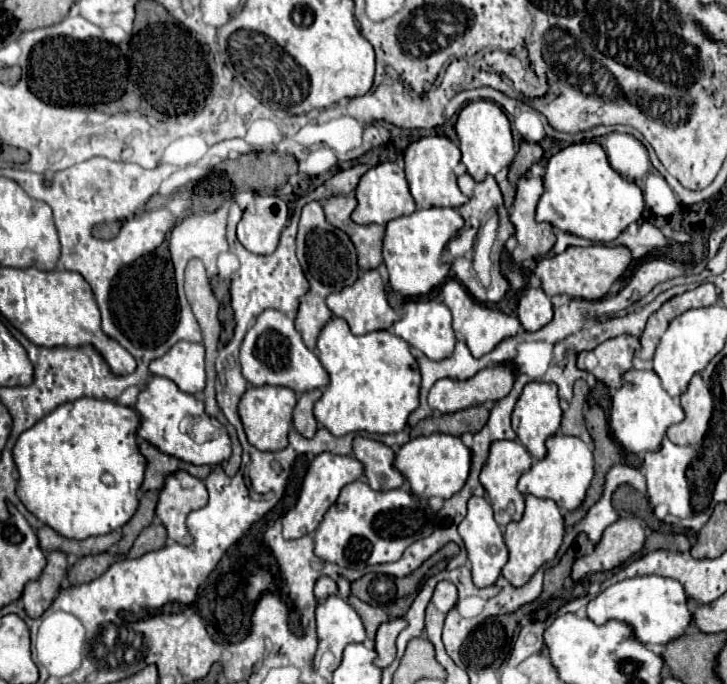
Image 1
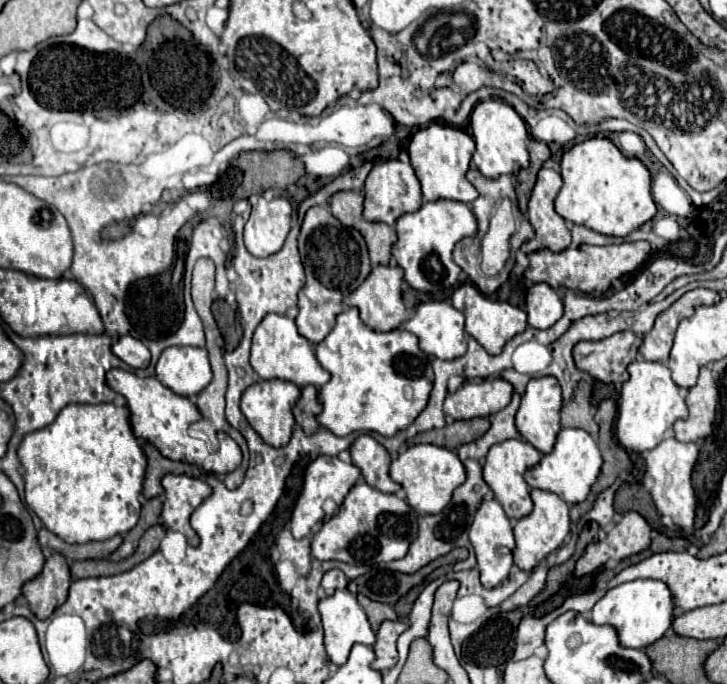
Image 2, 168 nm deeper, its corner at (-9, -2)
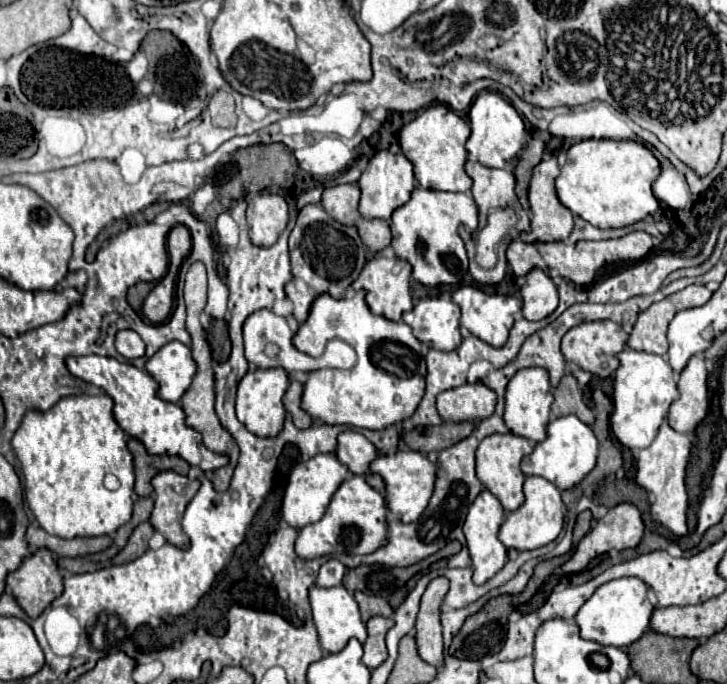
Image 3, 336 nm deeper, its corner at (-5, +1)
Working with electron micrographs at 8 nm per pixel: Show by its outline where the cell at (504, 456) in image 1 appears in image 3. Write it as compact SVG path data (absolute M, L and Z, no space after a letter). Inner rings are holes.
M492 434L484 438L476 450L476 476L484 484L486 490L490 490L502 504L506 512L514 512L524 502L524 474L520 470L520 462L526 454L530 454L532 444L516 434Z

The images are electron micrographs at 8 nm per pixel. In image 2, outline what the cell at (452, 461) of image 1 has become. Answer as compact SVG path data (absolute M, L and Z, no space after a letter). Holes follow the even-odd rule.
M414 445L390 463L390 479L402 485L402 489L406 491L406 501L414 511L422 515L434 515L450 503L450 493L458 485L462 485L462 481L466 479L466 469L458 455L450 449L436 445Z

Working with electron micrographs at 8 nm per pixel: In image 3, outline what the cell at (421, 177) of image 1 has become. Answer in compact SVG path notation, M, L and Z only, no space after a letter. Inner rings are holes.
M430 106L412 122L400 130L400 148L404 156L414 164L414 174L420 188L446 190L446 192L470 192L472 178L464 172L466 140L470 138L470 126L448 106Z

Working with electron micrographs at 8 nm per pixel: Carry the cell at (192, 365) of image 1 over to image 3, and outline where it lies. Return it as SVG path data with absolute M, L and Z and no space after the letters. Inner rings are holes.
M182 342L164 344L148 362L148 374L160 384L160 398L178 404L182 394L188 390L196 366L190 348Z

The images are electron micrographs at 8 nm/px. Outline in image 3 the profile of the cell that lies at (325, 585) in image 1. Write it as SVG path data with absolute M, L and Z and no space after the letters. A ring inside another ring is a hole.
M330 558L328 562L322 564L322 568L320 568L320 572L318 572L318 578L316 578L316 584L322 586L322 588L340 586L344 574L346 574L346 566L344 566L342 562Z

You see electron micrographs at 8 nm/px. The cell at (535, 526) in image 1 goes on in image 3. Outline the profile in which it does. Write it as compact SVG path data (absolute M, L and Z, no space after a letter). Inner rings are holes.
M528 476L524 482L524 494L524 504L518 510L506 514L506 520L498 534L500 542L506 548L514 548L518 552L536 550L554 542L564 526L564 502L560 498L560 490L552 482L548 482L542 476Z

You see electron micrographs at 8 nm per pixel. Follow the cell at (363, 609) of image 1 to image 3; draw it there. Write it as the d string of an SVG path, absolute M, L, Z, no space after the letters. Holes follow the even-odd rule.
M354 592L354 598L356 598L358 606L360 606L364 622L368 622L372 616L392 616L394 614L394 610L390 608L390 604L384 598L368 596L364 592Z

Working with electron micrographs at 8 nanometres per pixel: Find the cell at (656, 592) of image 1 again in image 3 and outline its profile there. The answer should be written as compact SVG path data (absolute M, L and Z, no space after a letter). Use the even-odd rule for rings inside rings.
M618 578L602 584L590 600L578 610L576 622L580 626L580 636L586 640L594 640L604 646L628 648L634 644L650 626L652 618L652 602L648 600L648 586L640 578Z

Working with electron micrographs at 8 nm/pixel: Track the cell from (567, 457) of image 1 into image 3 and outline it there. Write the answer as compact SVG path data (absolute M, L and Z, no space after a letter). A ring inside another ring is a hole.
M574 414L554 418L548 424L548 436L546 440L538 442L534 452L524 456L522 460L522 472L526 476L542 476L550 480L558 490L570 490L582 482L582 478L596 466L598 456L598 440L594 432L580 422Z

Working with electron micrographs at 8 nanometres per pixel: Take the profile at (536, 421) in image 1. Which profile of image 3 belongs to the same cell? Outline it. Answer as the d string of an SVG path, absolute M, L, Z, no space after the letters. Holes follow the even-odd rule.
M522 368L514 378L508 382L506 388L506 408L504 420L512 434L528 438L530 442L542 442L546 438L546 426L550 422L550 406L554 402L550 378L544 368Z

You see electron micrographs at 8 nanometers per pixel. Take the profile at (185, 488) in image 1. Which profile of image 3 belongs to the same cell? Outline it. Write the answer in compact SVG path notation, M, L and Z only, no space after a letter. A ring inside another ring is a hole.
M164 470L162 474L156 474L152 478L152 486L156 502L150 516L150 524L154 526L154 530L162 532L170 544L186 550L190 546L190 538L184 534L180 522L184 516L184 508L198 492L200 482L190 482L188 476Z

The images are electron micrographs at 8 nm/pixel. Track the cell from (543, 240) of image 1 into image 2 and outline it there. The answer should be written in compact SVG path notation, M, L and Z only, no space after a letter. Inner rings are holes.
M546 167L538 171L538 181L534 185L534 191L528 203L528 219L536 231L536 237L522 245L524 253L532 253L538 249L564 251L570 245L572 241L570 229L554 209L554 199L560 187L562 187L560 173Z

